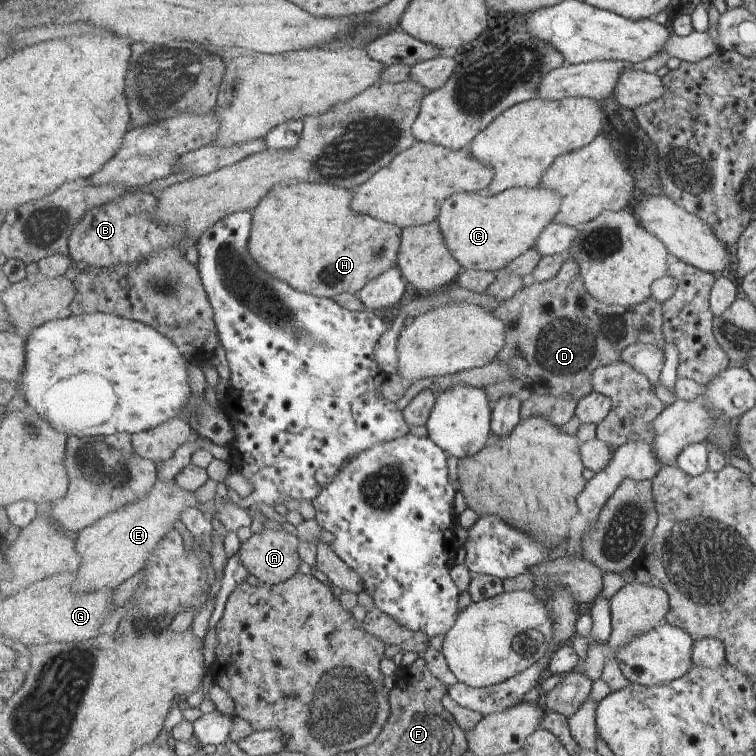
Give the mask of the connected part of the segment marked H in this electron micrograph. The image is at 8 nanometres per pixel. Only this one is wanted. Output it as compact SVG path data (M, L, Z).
M296 181L276 184L259 203L253 218L250 251L260 268L288 282L295 290L333 299L339 293L357 294L368 282L398 266L403 228L395 223L380 221L359 214L351 208L351 190L331 184Z

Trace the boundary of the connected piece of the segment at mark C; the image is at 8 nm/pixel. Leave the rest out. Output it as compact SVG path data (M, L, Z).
M513 187L495 196L462 192L450 196L438 216L450 251L463 269L499 272L536 246L541 233L556 220L562 198L549 187Z

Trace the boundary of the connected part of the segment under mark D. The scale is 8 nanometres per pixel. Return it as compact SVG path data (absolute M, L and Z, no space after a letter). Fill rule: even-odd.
M575 257L567 258L555 278L535 281L495 308L494 313L506 323L506 346L498 360L509 363L515 378L537 393L575 378L581 378L577 380L581 386L600 366L621 360L628 346L666 340L664 302L651 297L635 306L602 303L587 290Z

